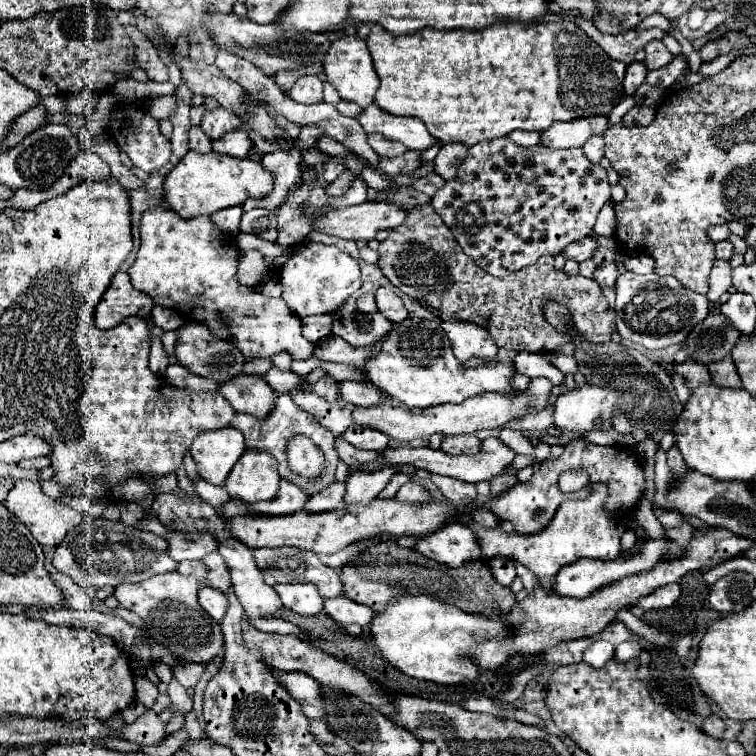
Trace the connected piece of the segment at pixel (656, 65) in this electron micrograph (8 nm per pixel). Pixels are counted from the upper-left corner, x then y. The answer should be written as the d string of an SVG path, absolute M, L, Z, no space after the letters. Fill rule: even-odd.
M650 41L646 45L646 67L648 69L660 69L670 65L674 55L664 47L662 41Z

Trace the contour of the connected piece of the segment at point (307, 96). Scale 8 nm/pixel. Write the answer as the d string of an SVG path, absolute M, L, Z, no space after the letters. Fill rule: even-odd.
M300 77L292 89L290 89L290 97L298 103L320 103L322 101L322 81L320 77Z

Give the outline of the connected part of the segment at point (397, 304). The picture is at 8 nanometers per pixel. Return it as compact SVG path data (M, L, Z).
M380 287L376 291L376 303L378 303L378 309L380 313L390 319L392 323L400 323L408 317L408 311L402 303L402 299L392 291L392 289L386 289L386 287Z

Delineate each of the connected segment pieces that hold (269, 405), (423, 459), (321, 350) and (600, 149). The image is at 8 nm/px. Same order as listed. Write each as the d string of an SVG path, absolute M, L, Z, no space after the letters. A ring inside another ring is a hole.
M238 375L220 387L220 393L238 413L266 419L274 409L274 391L258 375Z
M488 437L482 441L482 449L480 453L476 455L444 455L442 451L434 451L430 447L420 447L420 449L410 449L410 447L388 447L384 449L384 467L394 467L394 465L400 465L400 467L416 467L416 469L424 469L428 473L436 473L436 475L444 475L444 477L454 477L454 479L460 479L460 481L466 481L466 483L478 483L478 481L490 481L492 477L496 475L502 475L506 473L508 467L512 467L512 461L514 461L514 451L508 449L502 441L498 441L496 437Z
M330 335L330 337L326 337L324 341L315 345L314 356L321 361L362 367L366 363L366 359L374 353L374 349L380 349L380 343L366 347L366 349L356 349L344 339Z
M594 135L586 141L584 145L584 155L588 157L588 161L592 163L600 163L600 159L604 157L604 139L602 135Z

